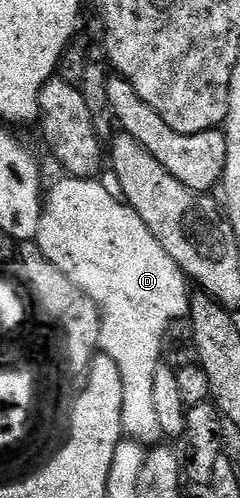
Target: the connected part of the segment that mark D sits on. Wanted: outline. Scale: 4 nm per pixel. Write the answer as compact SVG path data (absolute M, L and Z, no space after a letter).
M67 175L61 176L61 178L61 181L53 183L52 190L49 193L47 190L46 196L43 198L40 230L36 233L34 240L47 261L54 263L58 267L58 271L62 271L62 275L66 275L66 279L74 282L96 304L97 309L100 310L100 344L98 349L101 354L104 353L103 356L107 360L113 361L118 367L118 379L122 383L122 427L124 428L124 437L139 441L145 447L155 446L164 437L164 432L154 408L154 371L158 371L158 367L162 364L162 337L166 334L168 325L170 325L172 320L187 318L188 316L190 308L189 278L185 277L184 272L180 269L180 265L174 263L174 259L170 259L170 255L166 255L162 243L158 243L158 239L150 231L150 227L146 227L146 223L142 223L140 216L128 206L127 201L121 199L115 192L112 194L103 185L103 180L89 179L87 177L69 177Z

